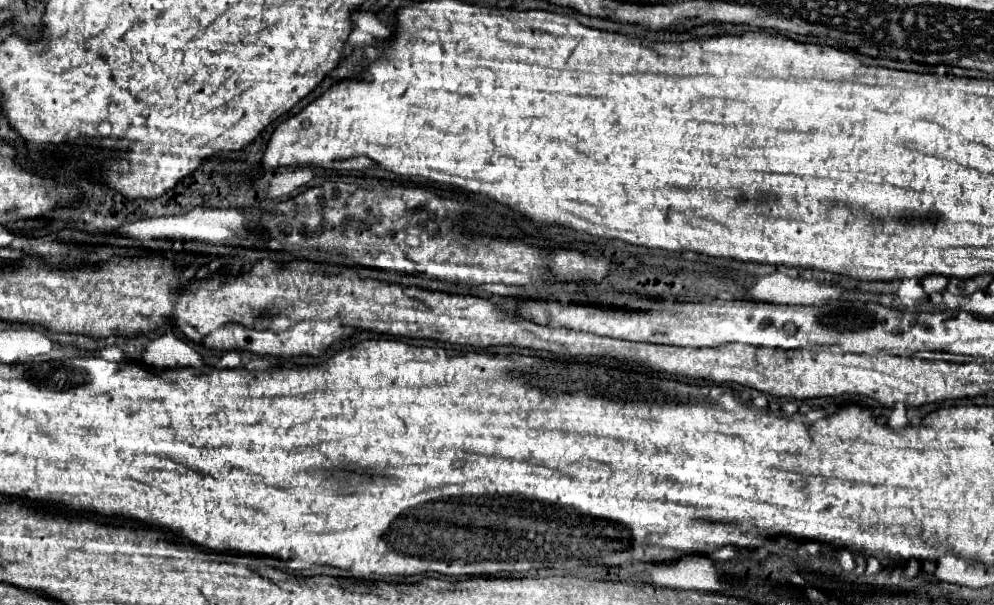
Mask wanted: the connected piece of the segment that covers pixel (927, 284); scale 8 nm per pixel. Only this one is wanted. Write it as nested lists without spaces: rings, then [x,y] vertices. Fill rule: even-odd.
[[[929,276],[929,278],[923,278],[921,280],[921,286],[925,290],[925,294],[933,294],[933,292],[945,292],[947,288],[947,278],[945,276]]]

